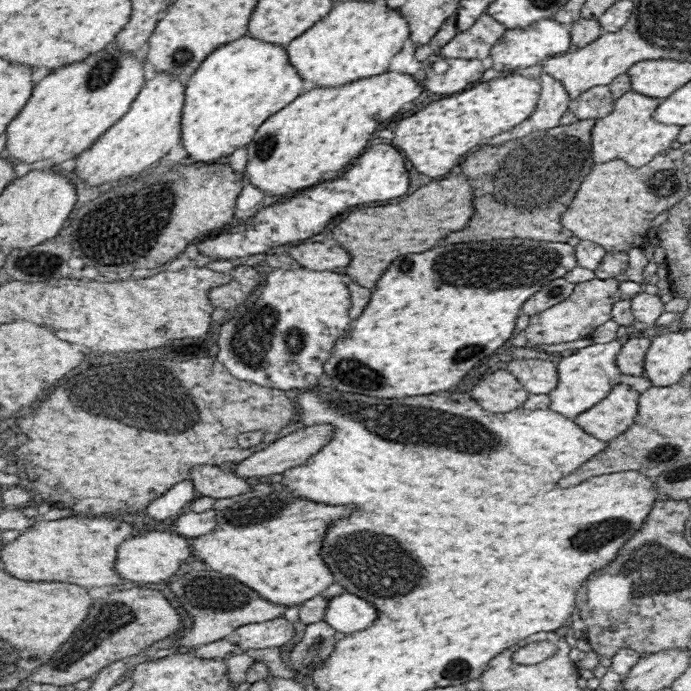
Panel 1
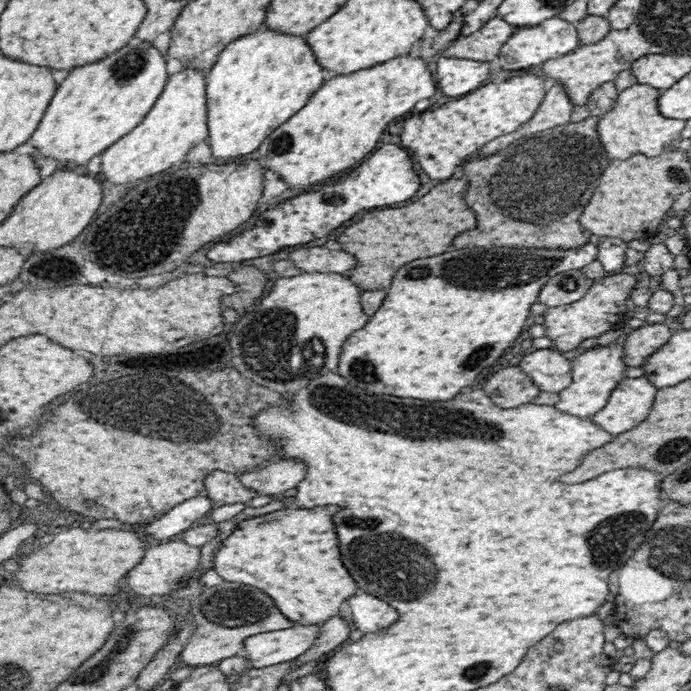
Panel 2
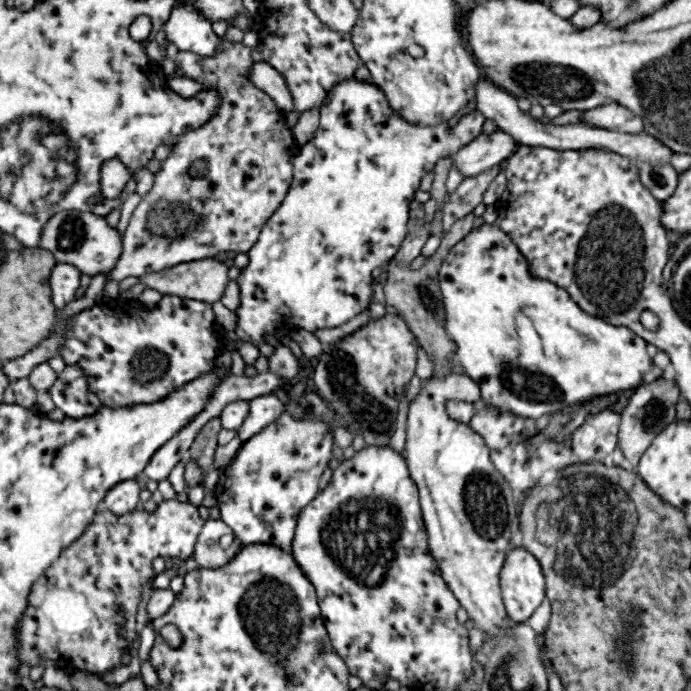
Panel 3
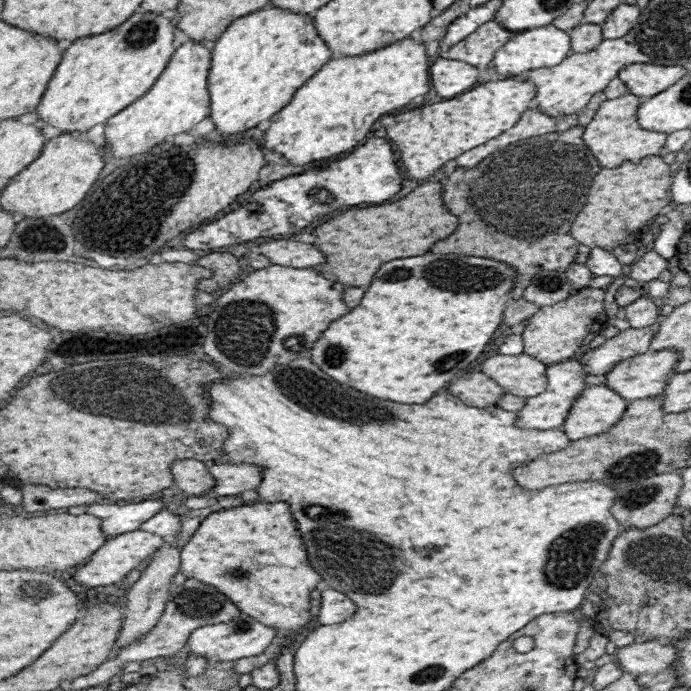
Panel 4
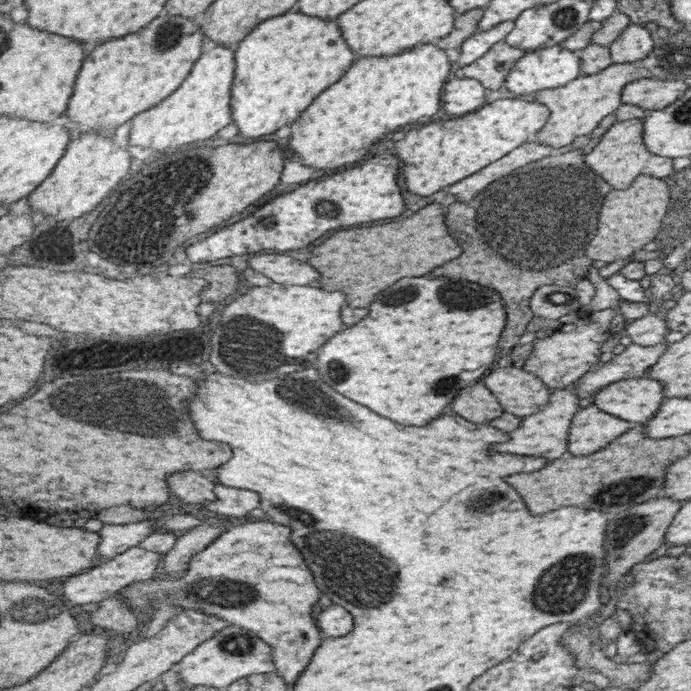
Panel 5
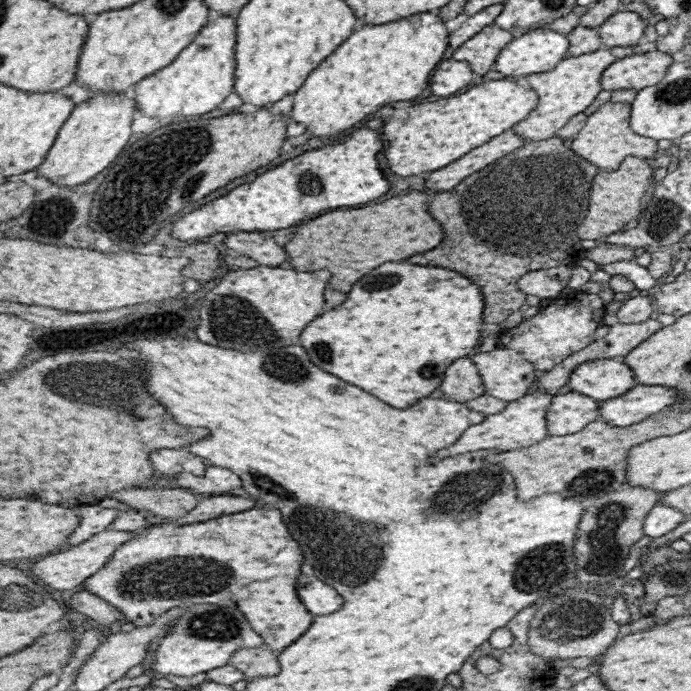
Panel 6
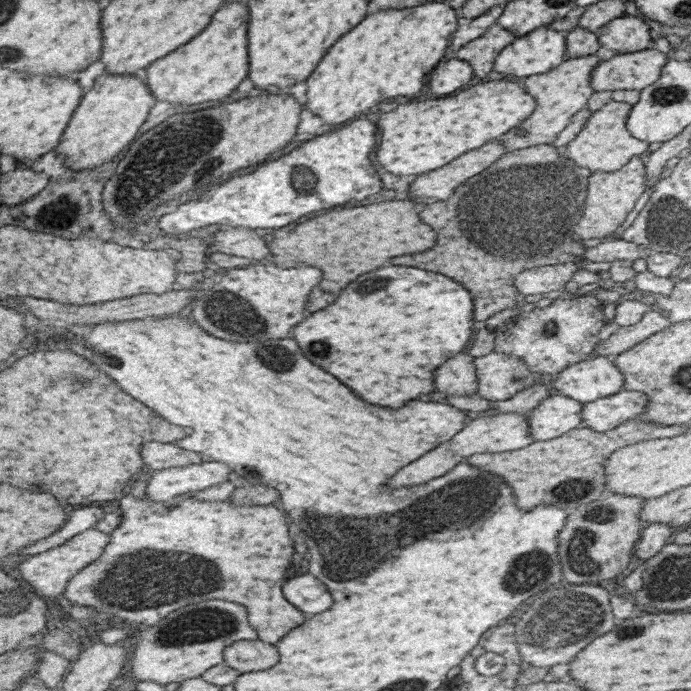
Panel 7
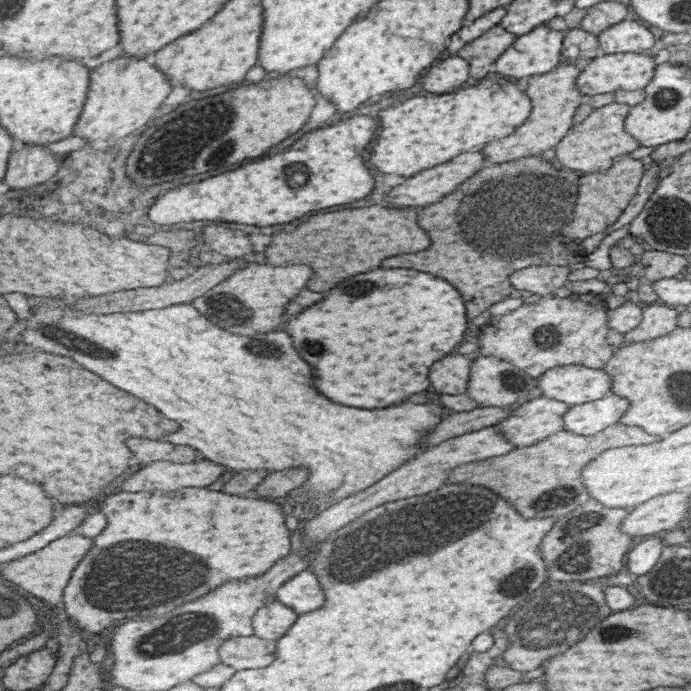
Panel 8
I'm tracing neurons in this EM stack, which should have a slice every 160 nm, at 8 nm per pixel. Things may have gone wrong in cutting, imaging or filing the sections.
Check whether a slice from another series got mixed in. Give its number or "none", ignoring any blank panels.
3

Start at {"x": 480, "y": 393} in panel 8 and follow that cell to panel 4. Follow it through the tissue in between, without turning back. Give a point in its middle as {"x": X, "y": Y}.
{"x": 525, "y": 376}

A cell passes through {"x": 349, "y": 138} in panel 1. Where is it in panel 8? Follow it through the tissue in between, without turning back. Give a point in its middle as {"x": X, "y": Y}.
{"x": 385, "y": 53}

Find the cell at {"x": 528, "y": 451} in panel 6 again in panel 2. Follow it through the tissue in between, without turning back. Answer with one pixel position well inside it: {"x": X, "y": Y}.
{"x": 683, "y": 426}

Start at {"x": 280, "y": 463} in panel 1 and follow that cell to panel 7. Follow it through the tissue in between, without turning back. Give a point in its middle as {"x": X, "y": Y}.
{"x": 167, "y": 484}

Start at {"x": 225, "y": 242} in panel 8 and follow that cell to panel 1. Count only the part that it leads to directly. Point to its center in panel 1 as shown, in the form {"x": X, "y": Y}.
{"x": 318, "y": 256}

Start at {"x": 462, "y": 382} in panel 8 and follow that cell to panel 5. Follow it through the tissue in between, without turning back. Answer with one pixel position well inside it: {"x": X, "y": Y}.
{"x": 478, "y": 405}

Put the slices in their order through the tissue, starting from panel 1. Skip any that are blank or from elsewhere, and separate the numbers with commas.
1, 2, 4, 5, 6, 7, 8

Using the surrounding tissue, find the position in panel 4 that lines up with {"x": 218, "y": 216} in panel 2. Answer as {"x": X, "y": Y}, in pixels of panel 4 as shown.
{"x": 204, "y": 206}

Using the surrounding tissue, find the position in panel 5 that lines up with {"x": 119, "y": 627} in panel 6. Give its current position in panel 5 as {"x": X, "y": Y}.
{"x": 127, "y": 644}

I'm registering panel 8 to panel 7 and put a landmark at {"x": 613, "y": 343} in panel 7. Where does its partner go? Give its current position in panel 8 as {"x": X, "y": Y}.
{"x": 613, "y": 343}

